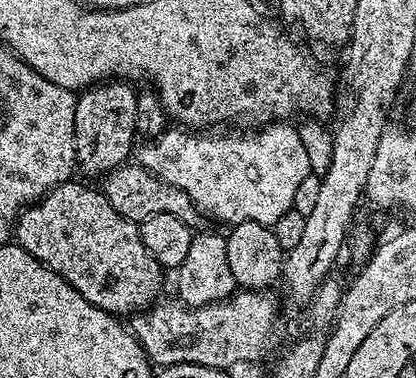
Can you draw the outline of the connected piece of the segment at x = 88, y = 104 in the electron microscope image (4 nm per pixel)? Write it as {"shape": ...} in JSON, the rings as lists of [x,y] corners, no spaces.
{"shape":[[[112,79],[87,88],[77,96],[74,115],[75,155],[79,170],[102,177],[123,166],[136,141],[137,92],[131,84]]]}

